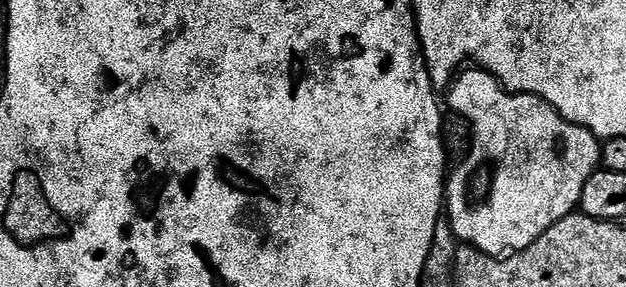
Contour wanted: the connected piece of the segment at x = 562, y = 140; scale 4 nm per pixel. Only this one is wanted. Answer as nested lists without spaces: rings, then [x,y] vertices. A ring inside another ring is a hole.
[[[462,70],[454,78],[447,94],[450,109],[462,115],[473,130],[473,144],[465,160],[452,168],[457,179],[451,179],[453,213],[447,217],[449,226],[462,244],[479,249],[482,255],[508,257],[530,247],[544,231],[551,229],[551,225],[578,210],[583,185],[587,185],[601,161],[601,143],[597,136],[591,134],[586,127],[566,123],[564,117],[546,99],[506,91],[489,71]],[[485,159],[493,159],[493,163],[497,163],[497,187],[493,187],[493,199],[489,199],[485,207],[477,207],[477,211],[473,211],[475,173],[485,163]]]

